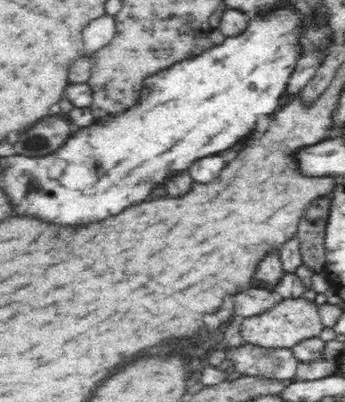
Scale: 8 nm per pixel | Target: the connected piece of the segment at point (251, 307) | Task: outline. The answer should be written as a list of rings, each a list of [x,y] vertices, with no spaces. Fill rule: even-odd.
[[[264,287],[249,288],[249,291],[239,293],[239,295],[233,297],[235,315],[244,318],[252,318],[264,314],[281,301],[278,294]]]

